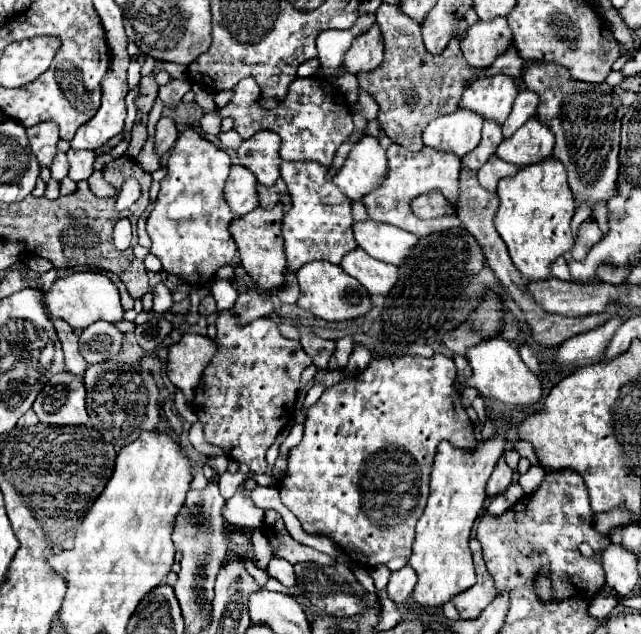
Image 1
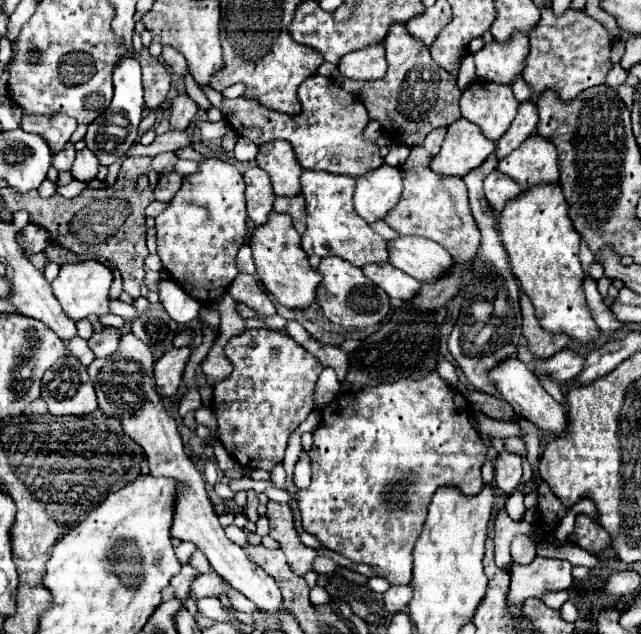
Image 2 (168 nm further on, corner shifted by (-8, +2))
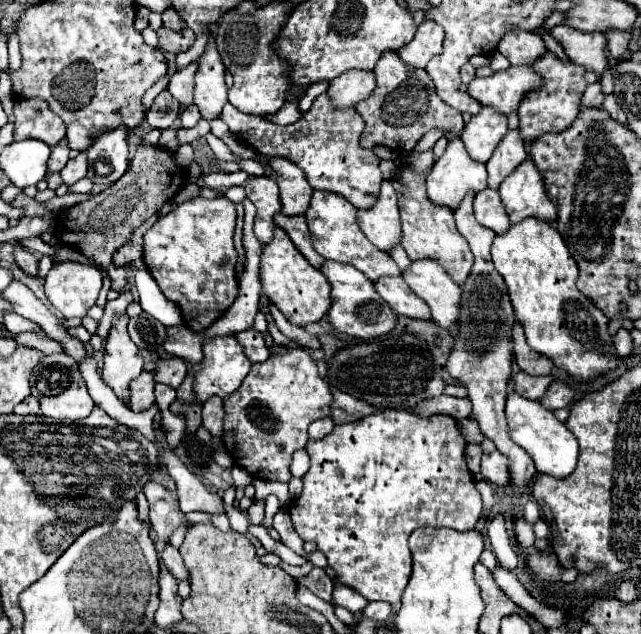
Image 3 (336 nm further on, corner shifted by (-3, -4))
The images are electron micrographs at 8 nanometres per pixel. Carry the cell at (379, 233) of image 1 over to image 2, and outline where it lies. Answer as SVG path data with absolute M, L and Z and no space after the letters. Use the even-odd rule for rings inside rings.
M398 236L388 240L388 254L388 262L418 282L436 280L436 276L442 276L454 264L452 256L440 244L422 236Z

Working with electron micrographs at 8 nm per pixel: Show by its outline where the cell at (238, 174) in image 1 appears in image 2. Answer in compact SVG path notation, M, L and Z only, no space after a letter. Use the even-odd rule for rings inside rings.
M250 166L244 172L244 182L246 182L248 216L256 226L260 226L264 224L264 220L268 220L268 214L272 212L274 190L270 184L270 176L262 168Z

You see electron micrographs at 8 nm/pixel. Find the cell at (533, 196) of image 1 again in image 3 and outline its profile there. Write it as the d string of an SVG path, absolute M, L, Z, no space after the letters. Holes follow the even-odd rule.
M537 218L523 220L511 226L507 234L495 236L491 254L493 254L493 264L497 272L503 276L507 284L509 300L515 310L515 318L523 326L527 344L531 346L531 350L535 350L541 356L547 356L557 368L563 368L575 382L591 382L619 366L621 356L617 354L613 346L613 338L607 332L609 318L599 308L595 308L591 302L587 302L583 294L579 294L575 286L579 270L563 238L559 238L559 232L555 230L553 224L537 222Z

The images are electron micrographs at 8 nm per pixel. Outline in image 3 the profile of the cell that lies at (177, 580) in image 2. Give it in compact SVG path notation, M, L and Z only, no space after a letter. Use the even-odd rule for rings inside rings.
M167 544L165 550L163 550L163 554L161 554L161 558L163 558L165 566L167 566L171 572L175 572L175 578L177 578L177 580L187 580L187 582L189 582L187 568L185 568L183 558L181 558L181 554L179 554L177 548L173 548L171 544Z

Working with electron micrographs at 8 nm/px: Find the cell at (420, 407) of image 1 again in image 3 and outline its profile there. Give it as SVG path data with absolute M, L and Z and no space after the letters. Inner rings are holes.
M391 408L353 424L335 426L329 436L311 440L309 448L305 448L311 458L311 468L303 476L303 492L287 508L293 528L305 542L313 540L317 544L341 584L355 588L369 602L389 602L393 614L397 614L401 594L411 578L413 560L407 546L411 532L421 526L467 532L473 530L479 520L481 494L465 464L465 446L467 442L457 422L443 414L419 418L405 410Z

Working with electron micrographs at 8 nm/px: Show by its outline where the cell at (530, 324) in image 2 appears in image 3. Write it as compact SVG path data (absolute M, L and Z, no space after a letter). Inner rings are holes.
M519 324L513 326L513 354L515 354L517 366L523 372L527 372L529 376L549 376L551 370L553 370L553 362L549 358L543 358L539 354L535 354L527 346L523 328Z

